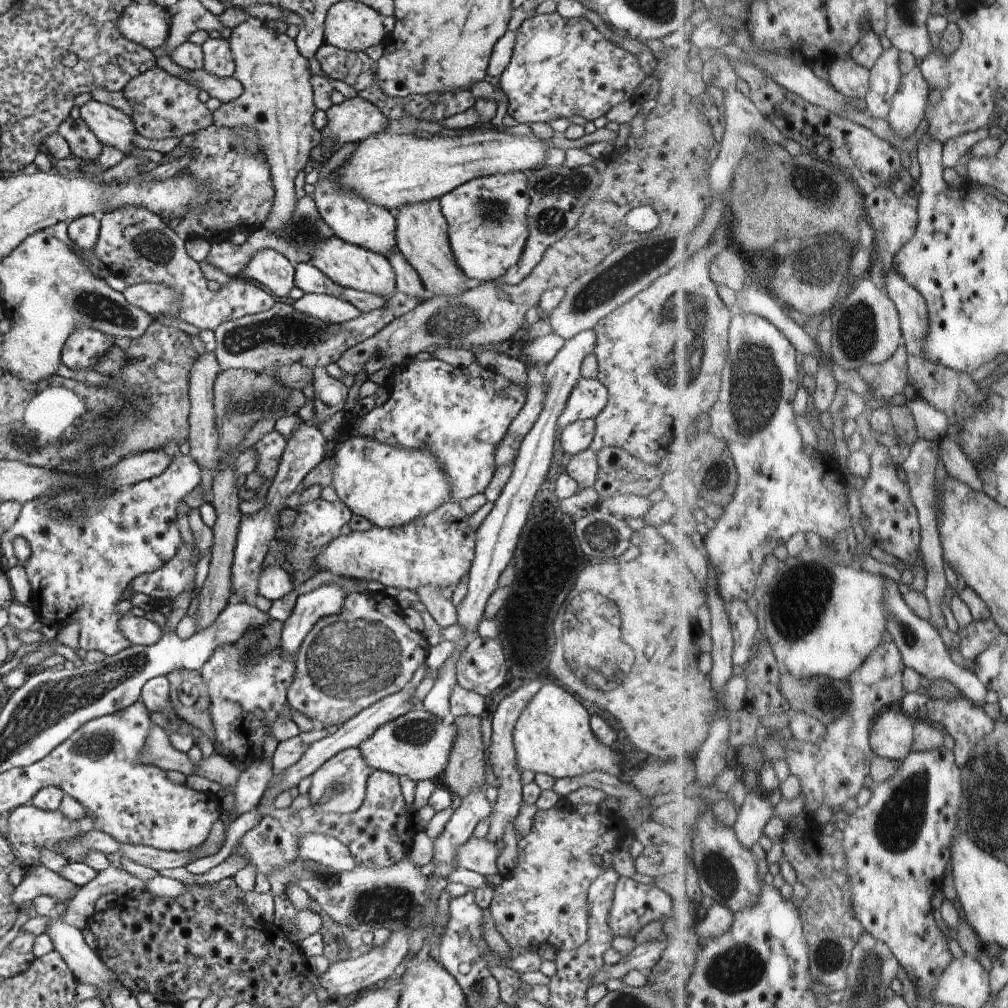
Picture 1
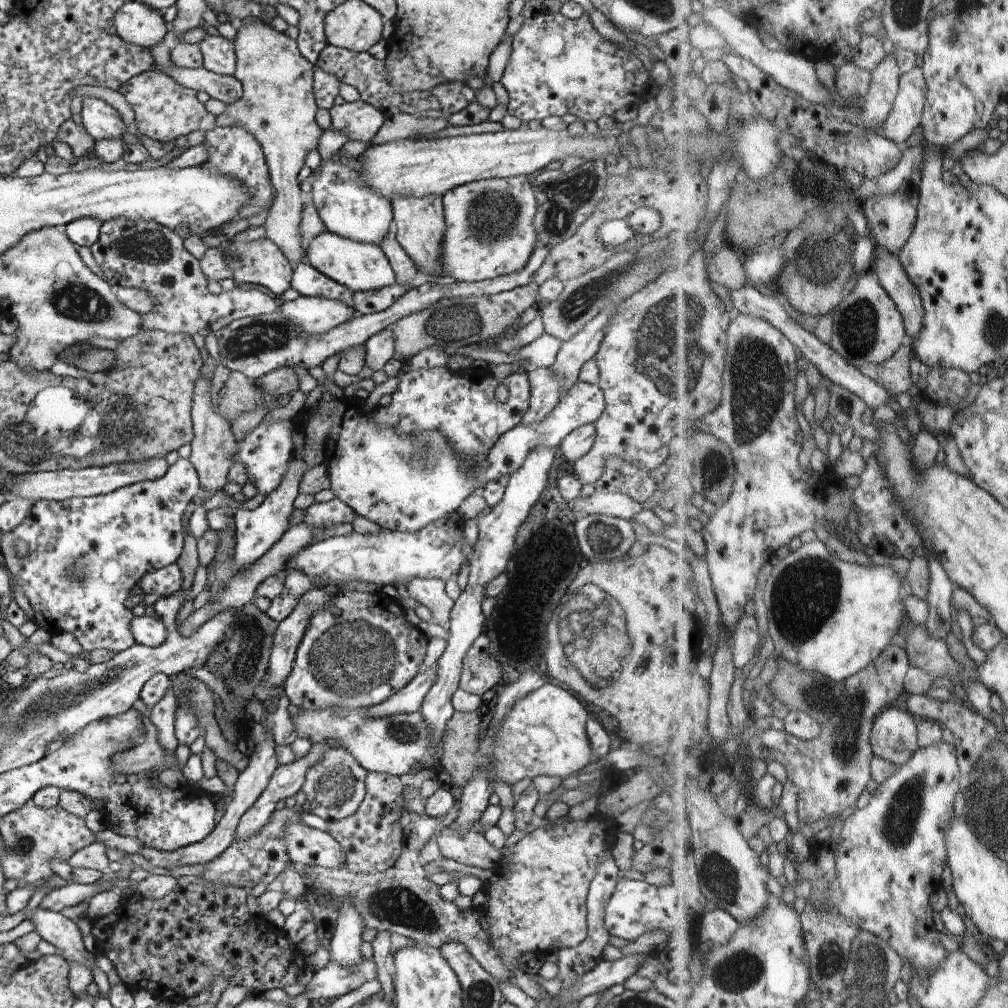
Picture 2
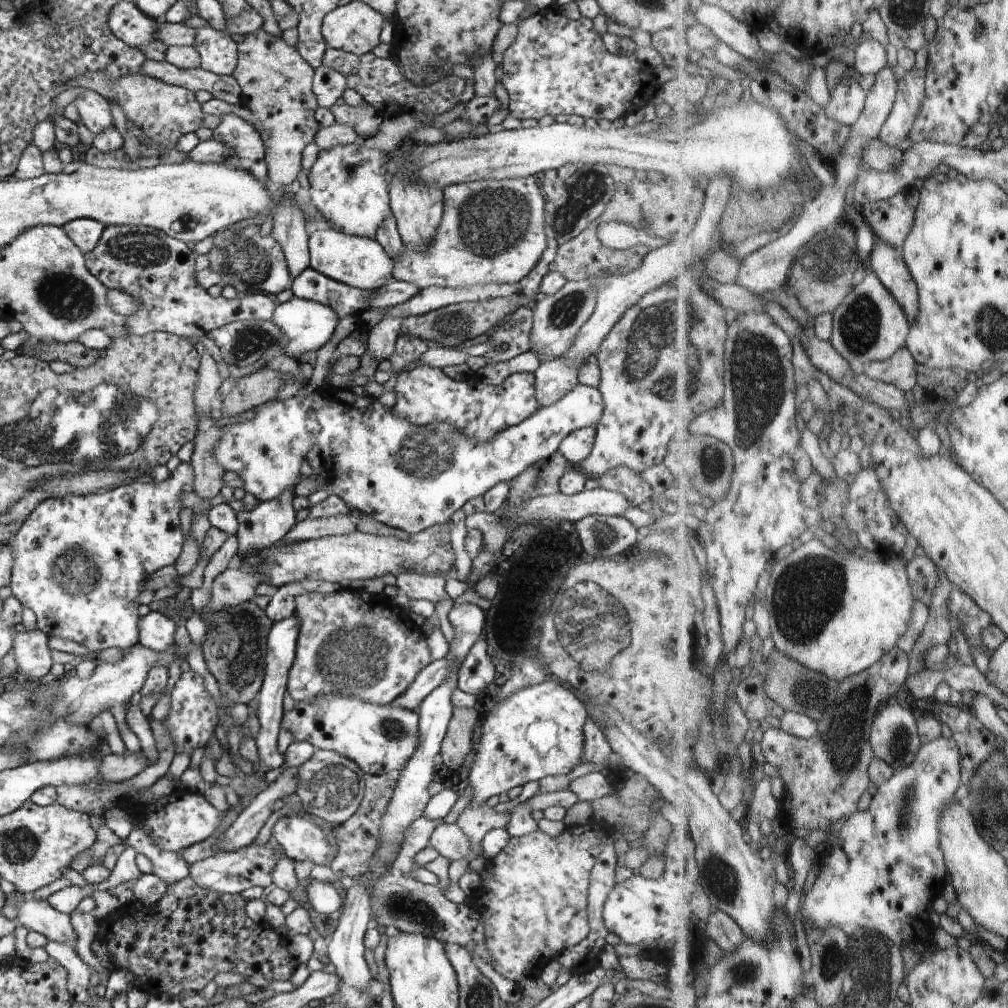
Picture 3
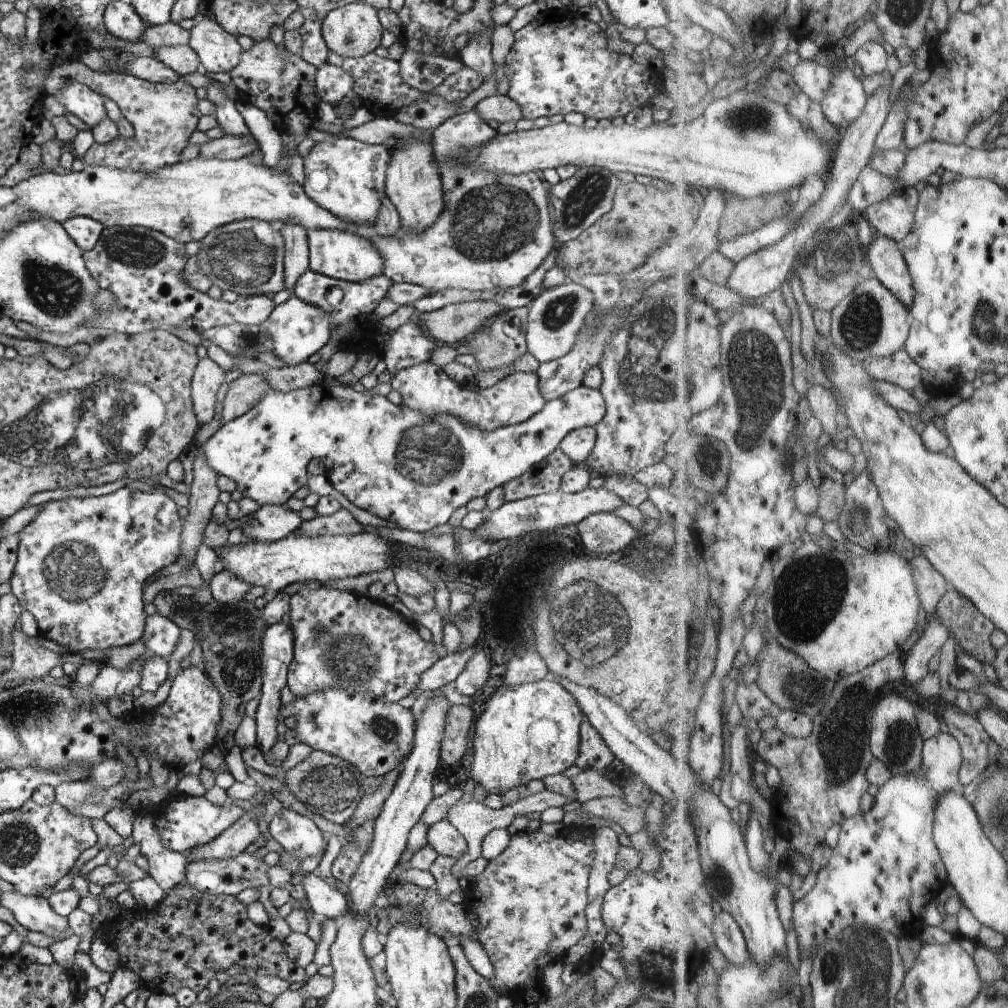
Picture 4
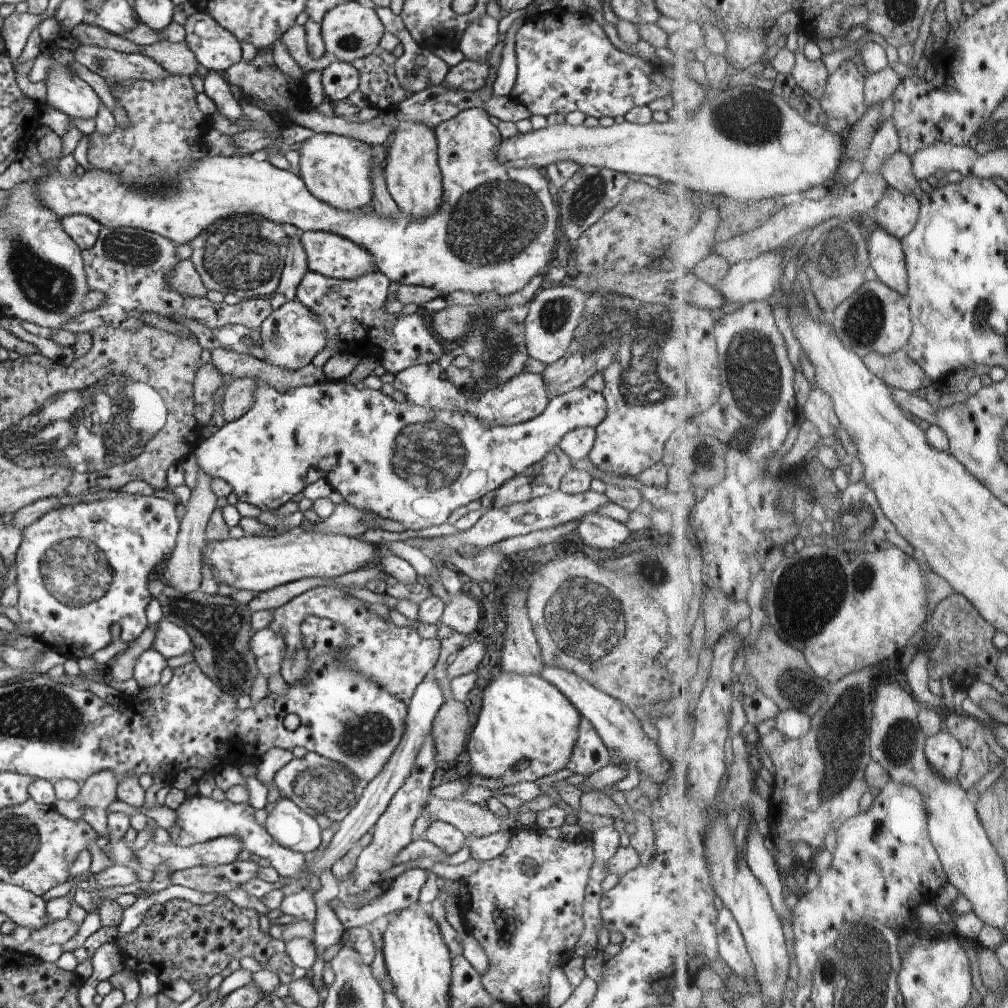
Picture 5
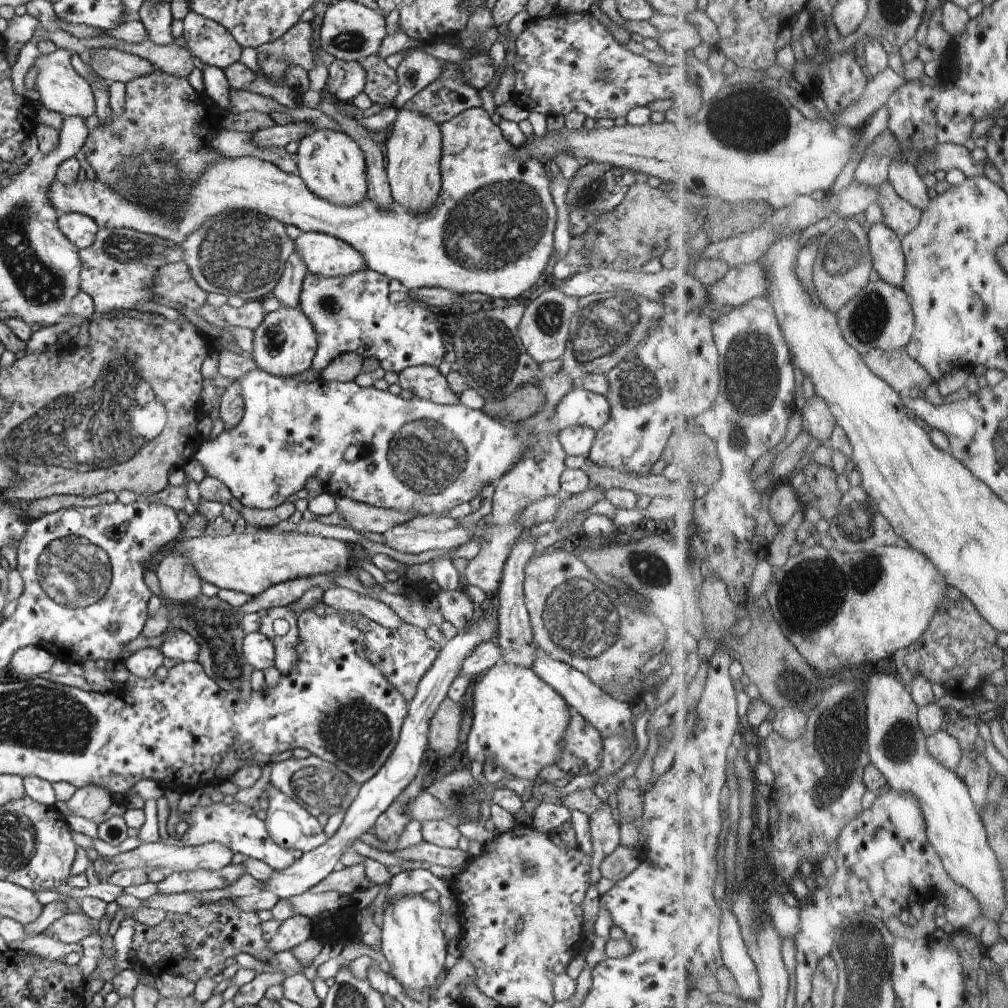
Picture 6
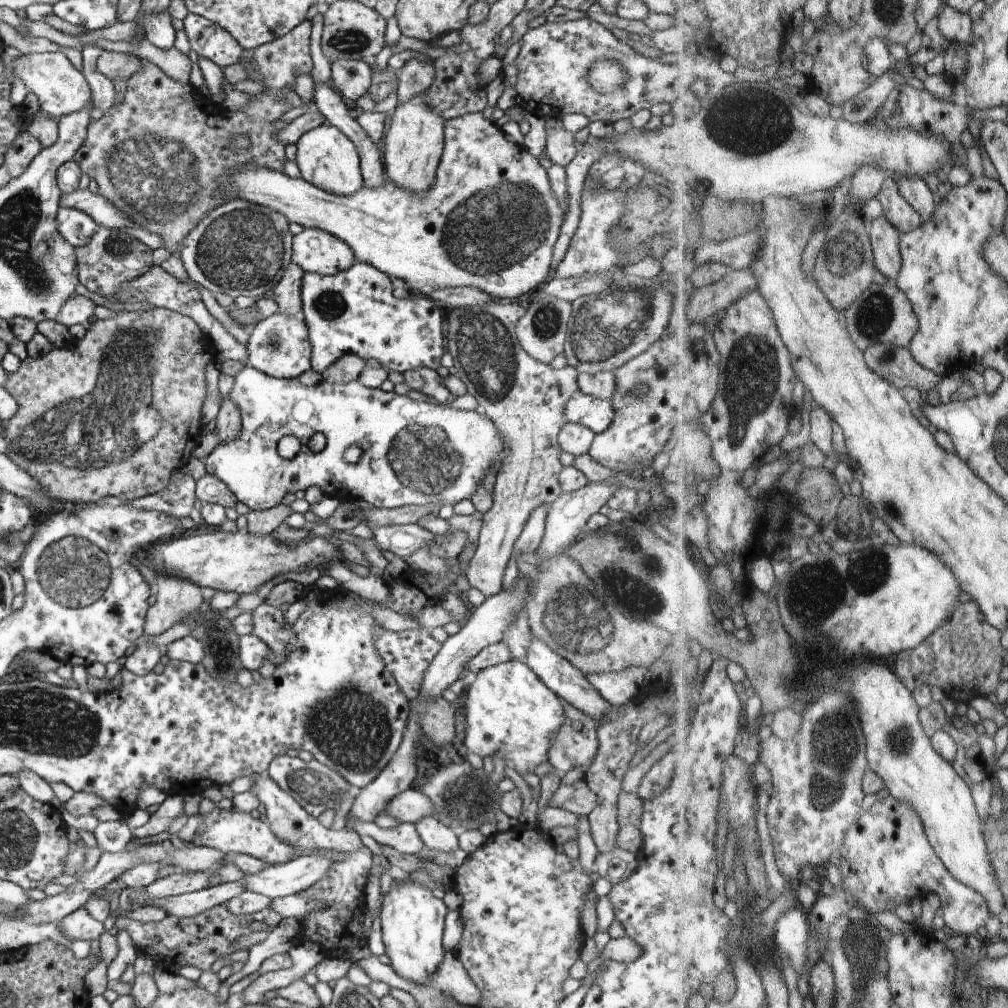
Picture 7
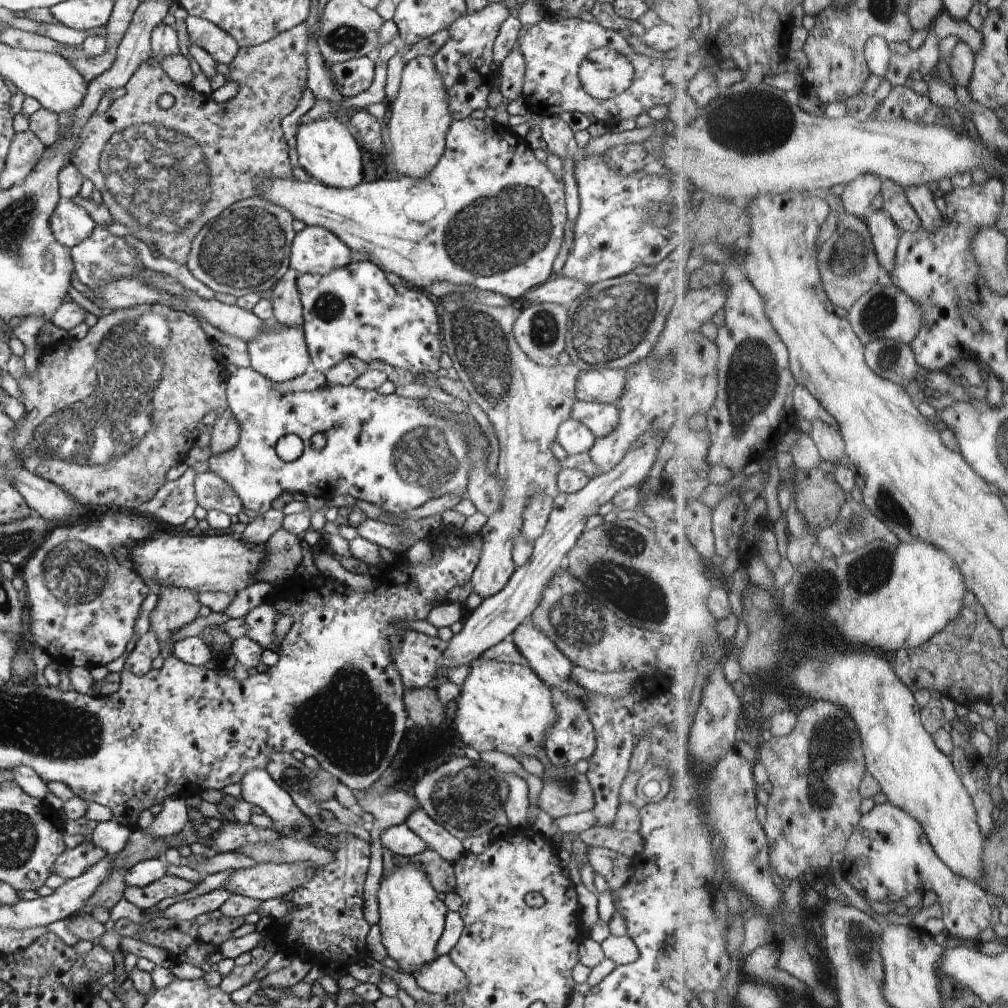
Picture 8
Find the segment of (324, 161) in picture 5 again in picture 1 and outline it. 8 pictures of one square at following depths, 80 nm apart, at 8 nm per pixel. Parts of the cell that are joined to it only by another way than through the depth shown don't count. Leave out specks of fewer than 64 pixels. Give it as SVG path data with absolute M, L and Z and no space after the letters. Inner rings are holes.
M334 170L323 180L318 180L314 184L315 192L312 196L320 216L333 230L334 236L385 257L388 257L392 251L398 250L393 214L387 208L373 205L356 193L342 189L337 176L338 172Z

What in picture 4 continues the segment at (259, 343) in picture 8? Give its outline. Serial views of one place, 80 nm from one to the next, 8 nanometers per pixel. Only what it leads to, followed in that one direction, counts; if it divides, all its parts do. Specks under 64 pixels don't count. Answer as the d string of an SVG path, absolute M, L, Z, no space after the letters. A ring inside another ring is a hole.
M292 294L285 303L275 305L265 320L266 332L272 337L272 352L290 367L304 363L331 340L330 317L319 306L304 302Z

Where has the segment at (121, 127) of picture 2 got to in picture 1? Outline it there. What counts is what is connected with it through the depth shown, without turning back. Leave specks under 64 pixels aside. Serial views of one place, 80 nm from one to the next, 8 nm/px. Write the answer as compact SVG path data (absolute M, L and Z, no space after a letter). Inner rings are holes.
M90 99L81 106L80 112L82 120L103 145L117 148L125 155L134 149L136 126L122 110Z

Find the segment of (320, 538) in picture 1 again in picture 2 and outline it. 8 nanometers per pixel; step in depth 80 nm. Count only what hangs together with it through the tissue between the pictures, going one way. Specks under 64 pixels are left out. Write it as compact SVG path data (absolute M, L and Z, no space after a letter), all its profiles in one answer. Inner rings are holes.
M336 496L329 501L314 502L306 510L302 523L306 523L308 527L315 527L322 533L336 527L337 524L351 523L356 515Z

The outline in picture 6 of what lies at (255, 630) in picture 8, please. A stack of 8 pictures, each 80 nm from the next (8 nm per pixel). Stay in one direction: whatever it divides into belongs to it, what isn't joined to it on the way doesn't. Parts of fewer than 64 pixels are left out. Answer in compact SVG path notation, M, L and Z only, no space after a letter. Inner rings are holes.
M295 603L285 607L274 607L258 613L261 618L258 631L272 639L275 646L275 667L282 675L287 675L298 660L296 645L299 639L296 612L292 609L294 605Z

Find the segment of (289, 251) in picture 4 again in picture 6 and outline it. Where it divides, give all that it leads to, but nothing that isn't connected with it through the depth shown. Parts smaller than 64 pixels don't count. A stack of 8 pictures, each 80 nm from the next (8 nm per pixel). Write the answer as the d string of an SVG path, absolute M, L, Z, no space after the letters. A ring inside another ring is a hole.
M296 249L288 257L281 279L274 287L274 296L281 300L283 305L293 307L299 304L301 286L308 272L304 259Z

